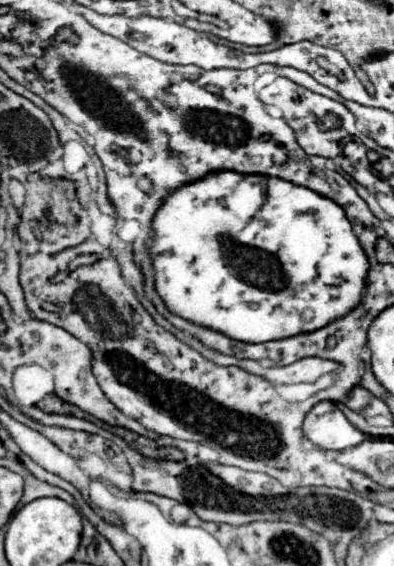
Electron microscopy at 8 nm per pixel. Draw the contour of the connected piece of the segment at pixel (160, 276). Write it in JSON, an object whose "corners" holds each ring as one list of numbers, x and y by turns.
{"corners":[[210,173,208,177,202,177,192,185,184,185,184,189,178,189,176,193,172,193,172,197,168,197,168,201,164,201,164,205,160,207,160,213,156,213,156,221,152,225,156,225,156,237,152,237,156,291,164,299,166,307,180,317,198,325,208,325,210,329,216,329,230,339,244,341,244,343,266,343,266,341,286,339,300,333,312,333,348,315,362,301,362,295,364,295,362,291,368,281,370,263,362,245,358,243,358,237,350,227,350,221,334,201,320,197,318,193,312,193,310,189,304,189,300,185,292,185,290,181,284,181,278,177,260,177,260,175,244,177,240,173]]}

